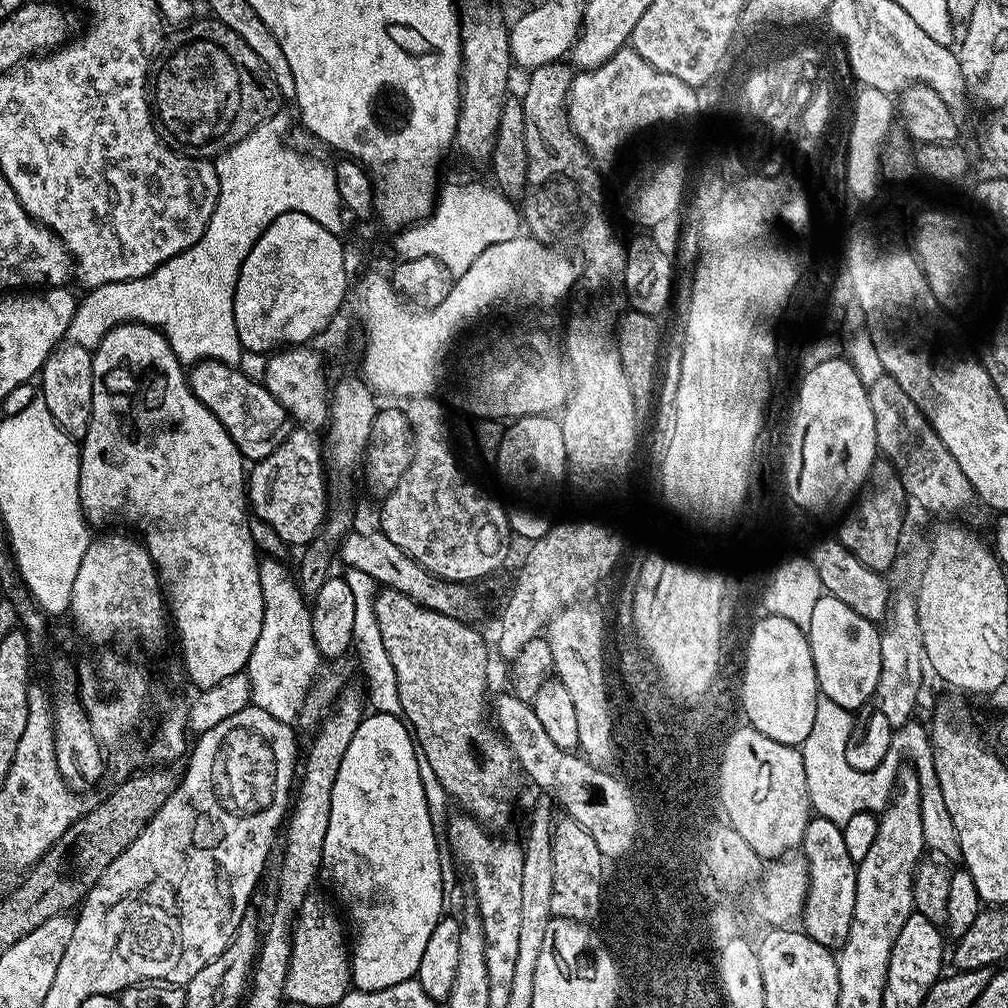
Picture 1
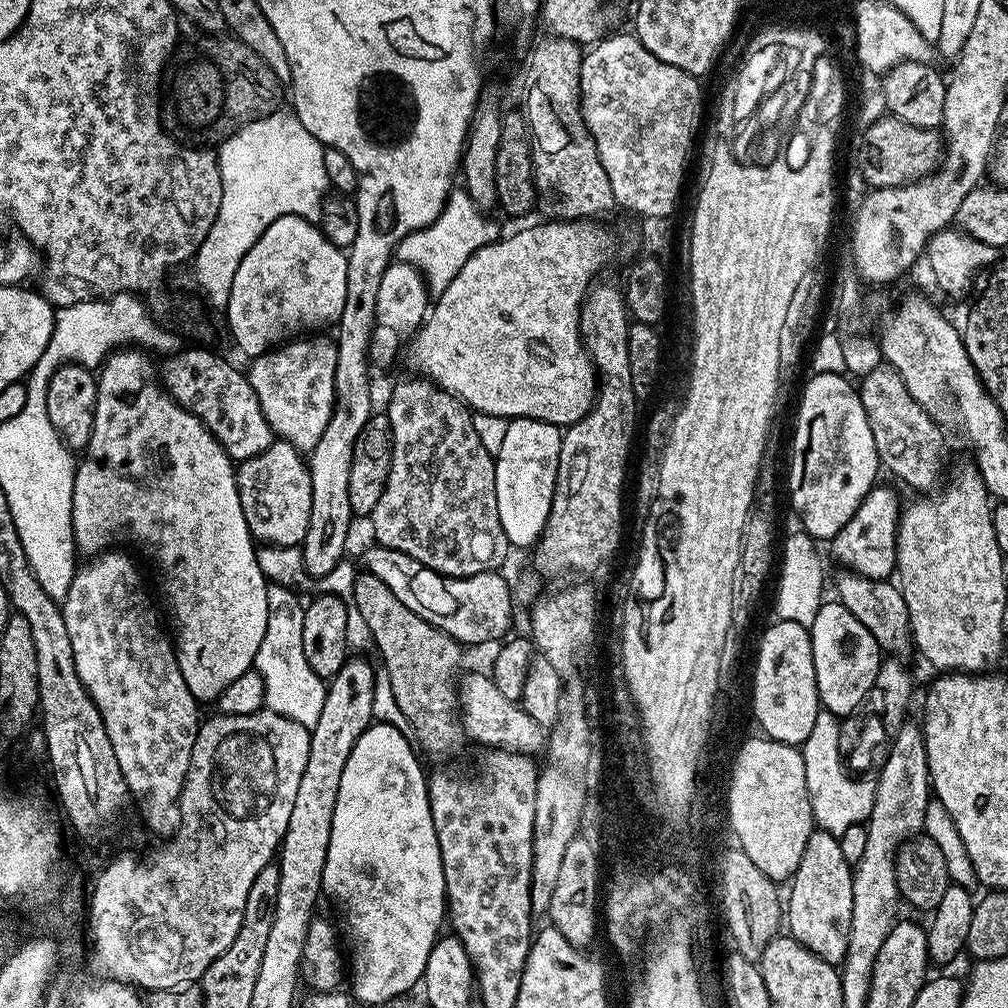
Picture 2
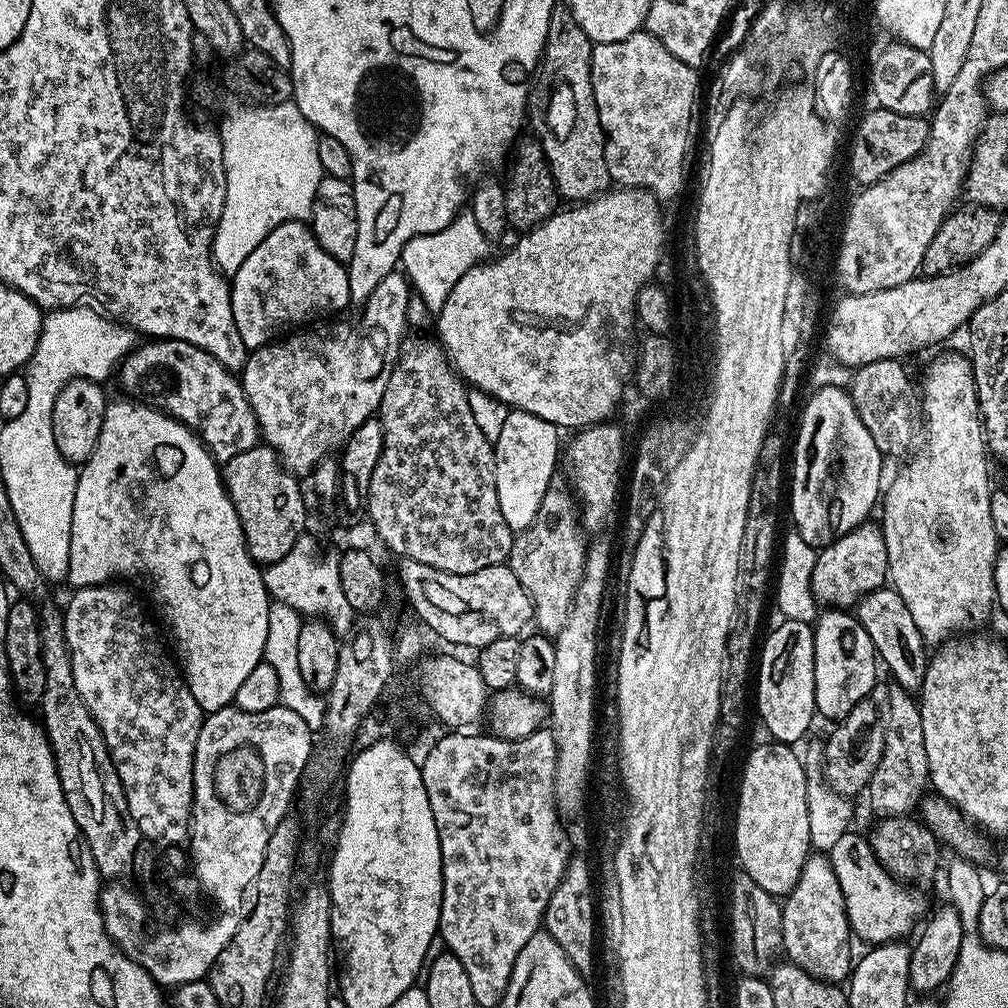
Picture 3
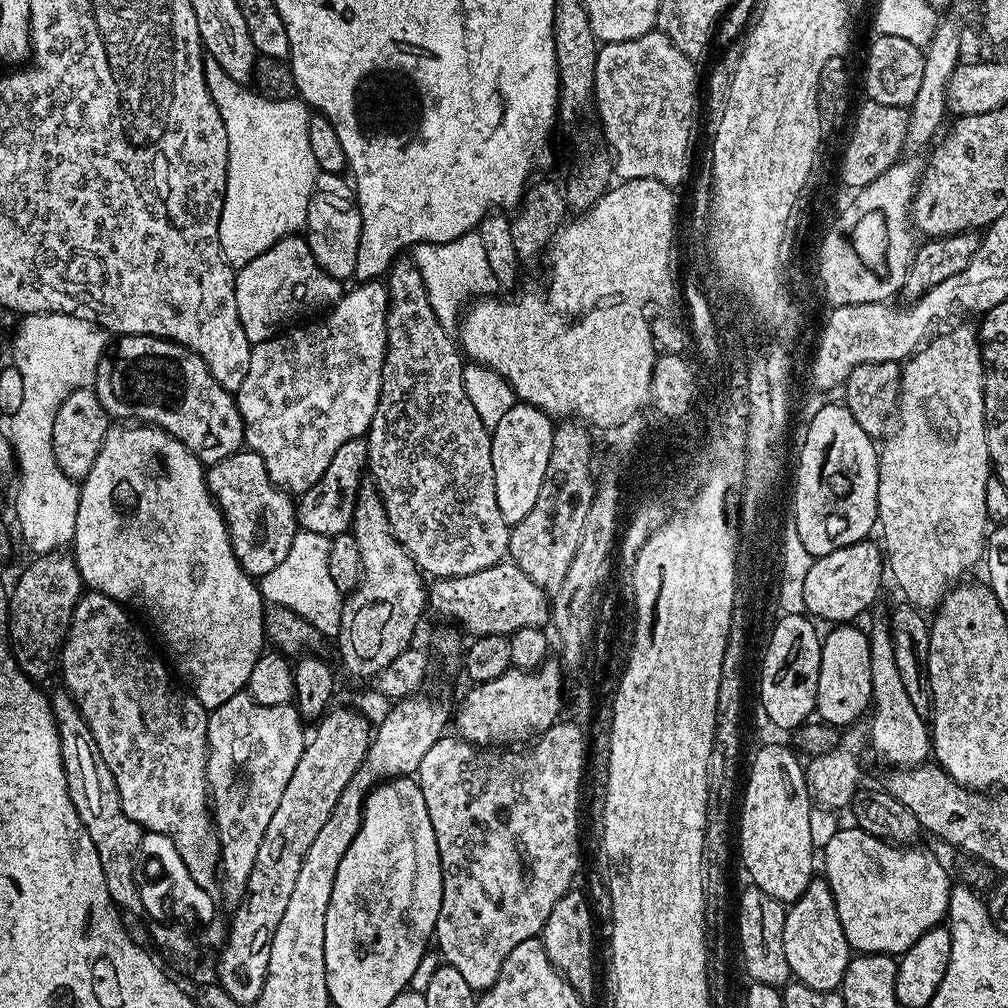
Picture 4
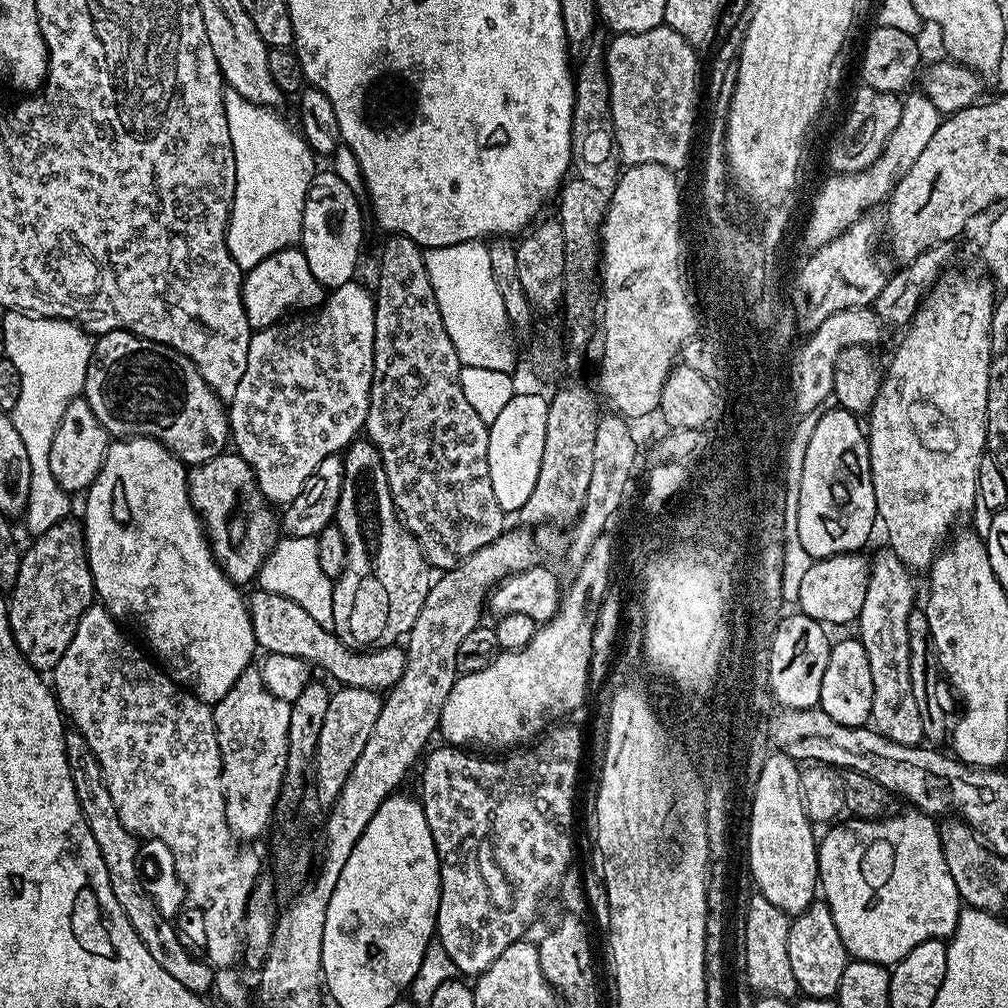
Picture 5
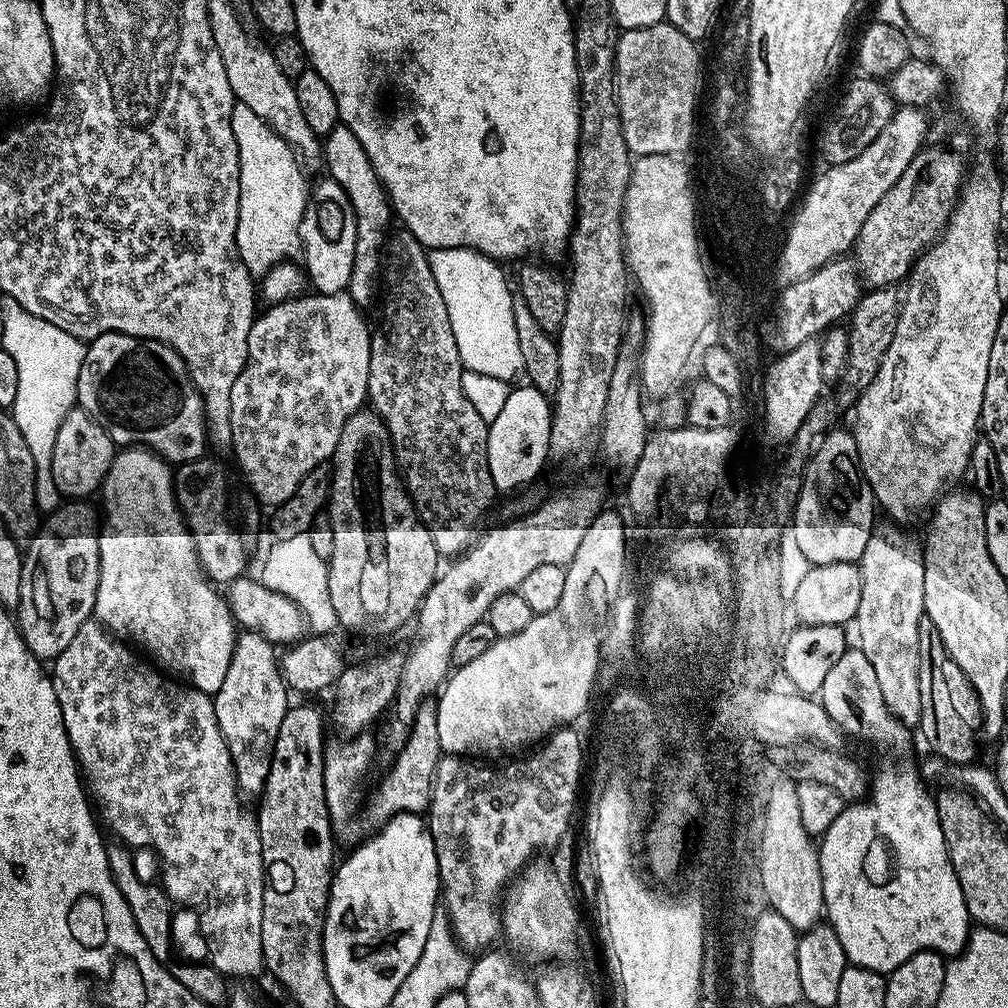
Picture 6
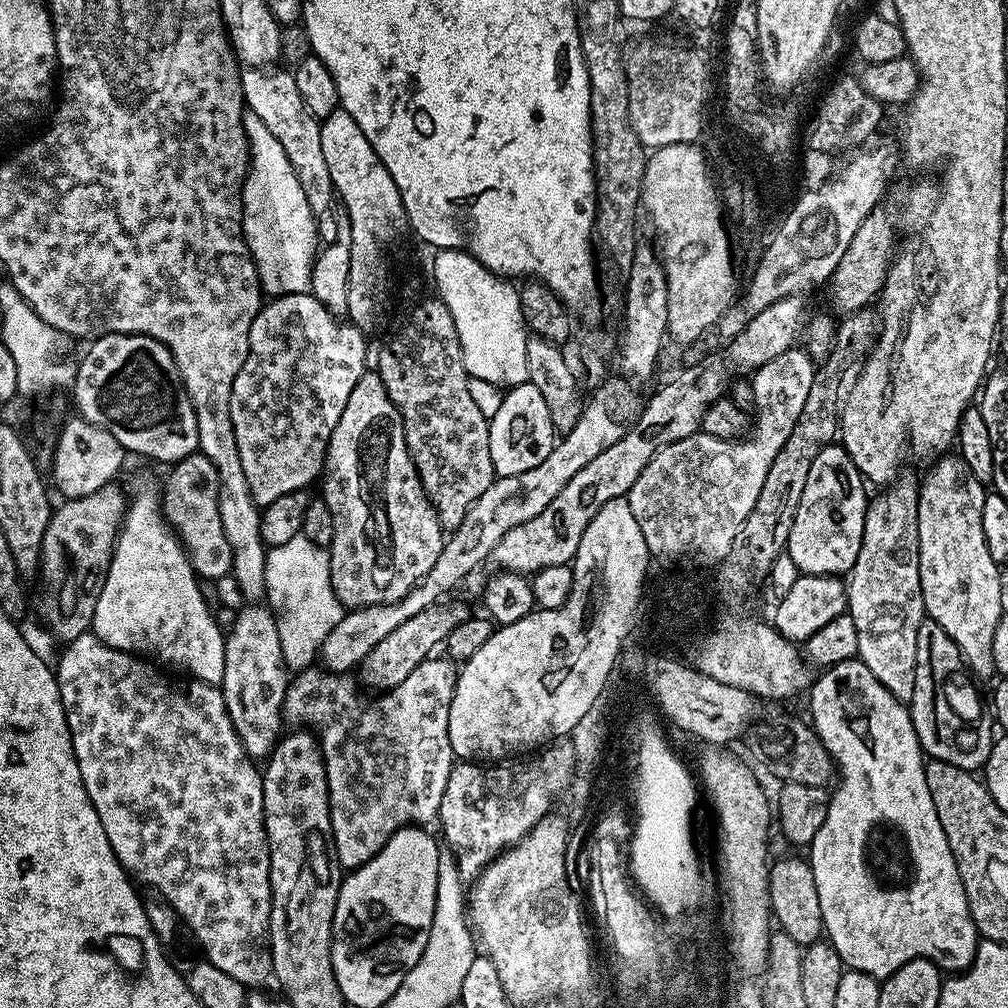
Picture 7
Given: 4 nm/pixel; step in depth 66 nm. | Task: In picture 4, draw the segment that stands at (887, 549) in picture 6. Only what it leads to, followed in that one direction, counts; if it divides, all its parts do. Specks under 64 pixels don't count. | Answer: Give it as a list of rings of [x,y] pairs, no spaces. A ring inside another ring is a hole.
[[[887,627],[871,629],[870,643],[872,645],[872,661],[870,662],[872,744],[891,761],[891,765],[923,764],[930,756],[930,728],[926,723],[925,713],[917,710],[914,702],[910,702],[910,694],[906,694],[906,686],[902,682],[902,674],[898,670],[898,662],[894,654],[891,631]]]

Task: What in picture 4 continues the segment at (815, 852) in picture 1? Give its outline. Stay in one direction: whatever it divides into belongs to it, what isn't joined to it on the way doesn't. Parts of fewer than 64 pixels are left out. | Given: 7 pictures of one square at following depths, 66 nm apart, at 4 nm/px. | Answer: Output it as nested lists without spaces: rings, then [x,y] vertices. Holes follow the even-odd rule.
[[[813,878],[806,890],[784,913],[782,926],[782,947],[786,950],[786,962],[792,976],[810,990],[819,992],[837,991],[844,983],[846,966],[854,955],[854,949],[848,944],[838,918],[836,903],[832,897],[832,888],[827,879]]]

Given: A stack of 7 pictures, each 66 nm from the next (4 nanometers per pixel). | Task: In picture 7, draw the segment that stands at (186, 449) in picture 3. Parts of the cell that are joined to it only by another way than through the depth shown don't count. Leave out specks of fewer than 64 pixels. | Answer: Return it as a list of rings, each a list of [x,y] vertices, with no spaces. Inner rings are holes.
[[[148,476],[145,480],[138,481],[132,488],[132,496],[124,509],[124,523],[120,525],[120,532],[116,536],[112,561],[108,567],[106,582],[102,586],[102,594],[98,598],[98,606],[94,606],[90,631],[106,646],[147,658],[165,669],[173,668],[168,670],[200,680],[204,684],[223,685],[225,633],[222,628],[220,632],[203,594],[200,593],[201,585],[196,571],[192,569],[192,563],[188,561],[183,544],[164,518],[158,480],[156,484],[155,478]]]

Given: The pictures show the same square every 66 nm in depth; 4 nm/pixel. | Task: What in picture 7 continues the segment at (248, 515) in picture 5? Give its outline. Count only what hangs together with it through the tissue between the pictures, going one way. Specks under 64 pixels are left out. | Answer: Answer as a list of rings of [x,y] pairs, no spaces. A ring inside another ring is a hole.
[[[202,455],[187,456],[171,465],[168,481],[162,484],[162,507],[164,518],[172,531],[180,539],[188,554],[188,561],[192,563],[192,569],[196,571],[201,581],[215,582],[229,575],[232,571],[232,555],[230,554],[230,542],[226,542],[226,534],[222,530],[222,518],[218,518],[218,474],[210,462],[210,458]]]

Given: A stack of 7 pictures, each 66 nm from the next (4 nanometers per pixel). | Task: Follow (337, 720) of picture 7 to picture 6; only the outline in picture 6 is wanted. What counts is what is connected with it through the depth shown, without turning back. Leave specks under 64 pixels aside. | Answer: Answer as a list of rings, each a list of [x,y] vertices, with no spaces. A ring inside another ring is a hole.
[[[425,707],[416,717],[409,731],[408,741],[395,753],[393,760],[396,761],[393,762],[392,769],[385,774],[384,781],[377,786],[376,793],[369,798],[368,805],[364,808],[368,821],[363,820],[356,811],[360,808],[360,787],[364,784],[364,775],[376,752],[376,744],[370,737],[371,735],[365,734],[345,739],[340,742],[344,744],[336,744],[333,748],[331,745],[324,753],[324,789],[328,795],[328,817],[332,819],[335,839],[341,845],[359,845],[373,831],[372,824],[382,826],[399,812],[427,813],[432,797],[432,783],[436,781],[436,767],[442,755],[435,707]]]

